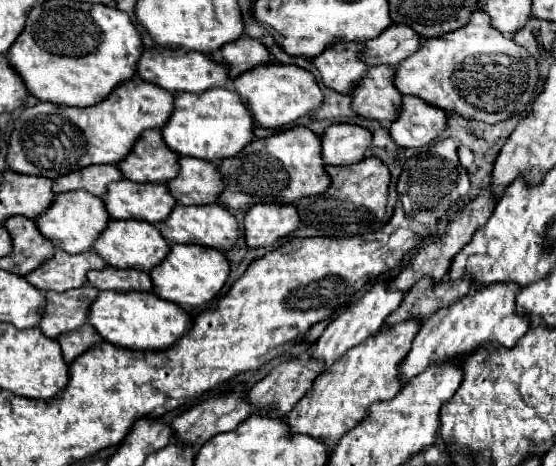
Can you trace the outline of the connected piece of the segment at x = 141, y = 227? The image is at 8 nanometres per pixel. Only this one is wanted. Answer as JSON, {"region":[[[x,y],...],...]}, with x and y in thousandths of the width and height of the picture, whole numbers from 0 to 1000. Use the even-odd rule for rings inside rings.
{"region":[[[200,470],[196,483],[185,491],[182,509],[167,521],[167,534],[174,547],[200,573],[210,577],[257,577],[268,582],[279,569],[286,569],[300,543],[304,543],[304,521],[282,500],[279,483],[254,474],[254,470]]]}

